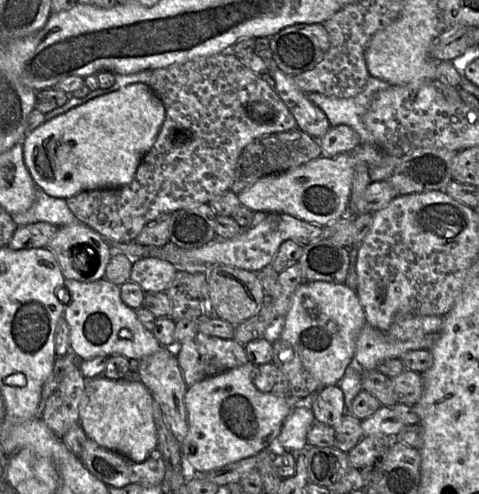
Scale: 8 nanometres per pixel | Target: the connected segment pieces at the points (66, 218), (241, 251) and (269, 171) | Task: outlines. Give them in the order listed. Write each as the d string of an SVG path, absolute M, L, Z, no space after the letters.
M38 187L33 205L27 211L11 216L17 226L36 222L47 222L57 227L82 223L69 209L66 199L49 196Z
M254 212L253 220L247 228L232 239L214 239L212 242L195 249L182 249L167 242L160 250L151 250L150 257L159 258L173 264L179 271L190 273L205 272L210 266L229 265L249 271L259 271L271 264L280 245L286 240L306 246L318 241L322 236L322 227L280 212Z
M298 128L264 135L254 139L242 150L230 190L238 195L265 176L289 171L321 156L318 140Z

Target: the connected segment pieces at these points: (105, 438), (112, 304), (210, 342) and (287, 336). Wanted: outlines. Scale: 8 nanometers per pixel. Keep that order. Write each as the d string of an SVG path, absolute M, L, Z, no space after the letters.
M101 375L86 380L79 423L86 436L98 445L116 451L134 462L142 462L158 446L153 405L150 391L138 378L127 376L110 379Z
M103 278L94 282L65 280L70 302L65 306L64 318L70 330L70 349L78 360L96 356L122 355L140 360L157 352L161 343L138 319L134 309L121 299L120 285Z
M200 331L177 346L175 356L187 387L249 362L244 345Z
M303 282L292 296L280 325L279 337L296 350L305 369L323 388L337 385L347 366L355 362L356 341L366 325L365 313L356 290L344 283Z

